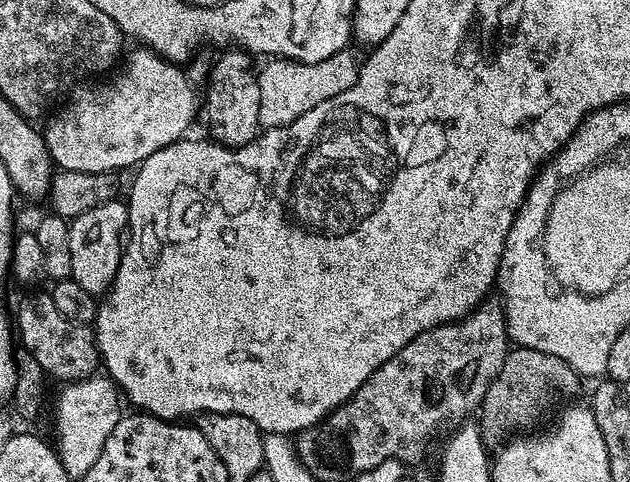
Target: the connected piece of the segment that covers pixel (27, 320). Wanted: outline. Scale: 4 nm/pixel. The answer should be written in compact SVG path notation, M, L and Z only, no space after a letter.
M49 292L34 293L19 303L16 331L22 335L29 356L40 363L43 374L51 378L59 377L59 382L83 381L85 377L95 376L99 372L100 354L93 328L64 319L64 315L56 311L56 303L52 303Z

